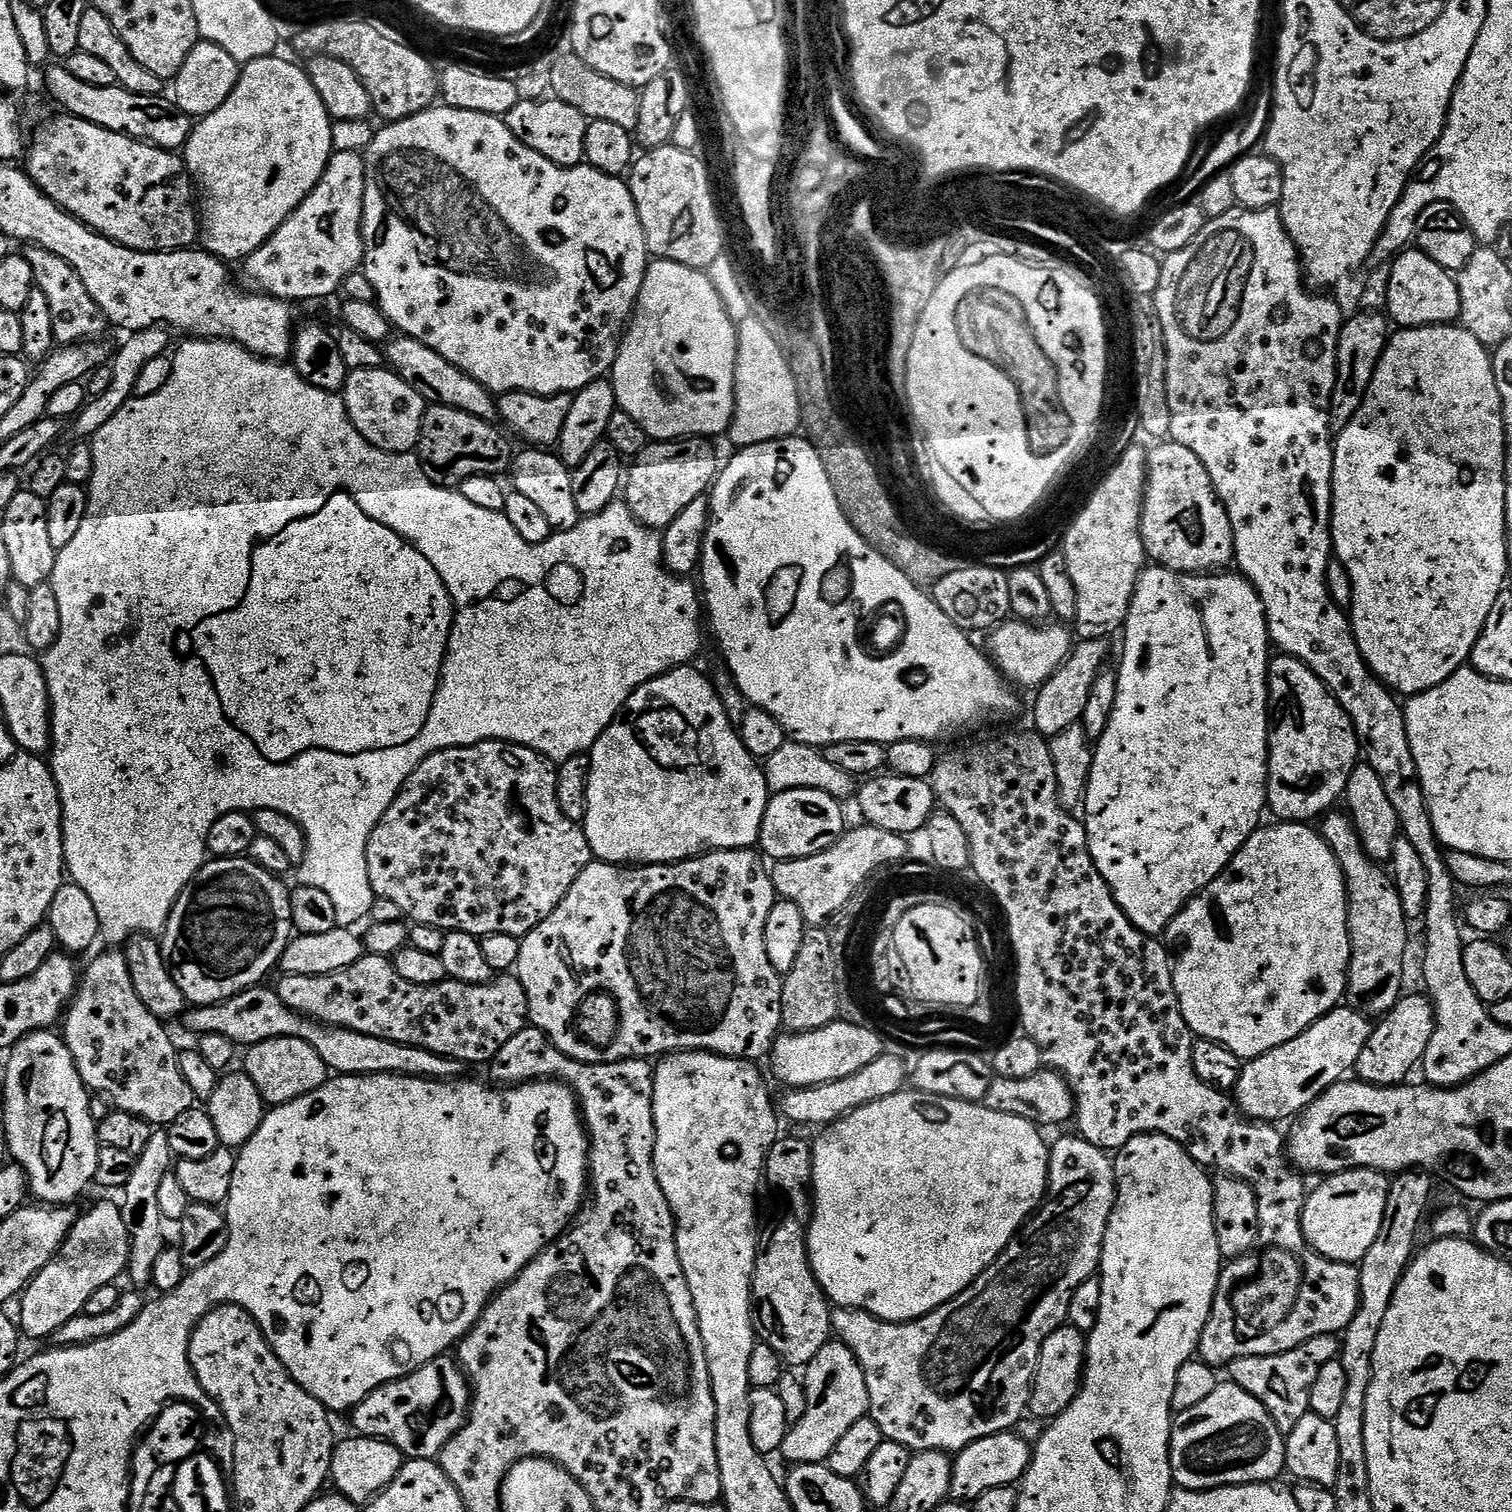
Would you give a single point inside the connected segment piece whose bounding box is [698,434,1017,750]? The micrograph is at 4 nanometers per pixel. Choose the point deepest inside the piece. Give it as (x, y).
(785, 573)

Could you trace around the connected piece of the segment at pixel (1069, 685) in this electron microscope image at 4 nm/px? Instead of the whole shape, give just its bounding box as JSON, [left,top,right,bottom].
[1032,639,1108,738]

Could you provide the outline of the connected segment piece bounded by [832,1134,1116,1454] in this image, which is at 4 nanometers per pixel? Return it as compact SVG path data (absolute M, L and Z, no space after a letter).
M1079 1134L1064 1136L1056 1145L1054 1143L1051 1145L1048 1154L1046 1202L1040 1205L1035 1215L1016 1233L1016 1237L1008 1243L1004 1253L970 1287L962 1290L962 1294L958 1294L950 1302L938 1306L938 1310L917 1320L907 1320L905 1324L892 1324L889 1320L879 1320L877 1316L872 1316L869 1312L863 1312L857 1308L836 1308L833 1311L832 1330L835 1339L839 1343L845 1344L855 1354L862 1366L866 1378L870 1415L874 1422L878 1422L878 1430L882 1430L885 1440L898 1442L902 1446L906 1446L913 1454L917 1452L955 1454L987 1436L1013 1431L1025 1419L1032 1393L1032 1383L1036 1377L1038 1358L1042 1354L1042 1342L1046 1342L1046 1338L1050 1338L1050 1334L1054 1334L1054 1330L1065 1327L1070 1310L1070 1298L1074 1298L1074 1290L1078 1290L1078 1286L1082 1286L1082 1282L1093 1279L1097 1275L1100 1255L1104 1249L1106 1226L1110 1222L1110 1214L1114 1210L1115 1201L1116 1166L1113 1157L1105 1149L1094 1146Z

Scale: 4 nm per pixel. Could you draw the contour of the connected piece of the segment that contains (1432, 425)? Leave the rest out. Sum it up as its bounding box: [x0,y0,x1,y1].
[1332,324,1510,698]

